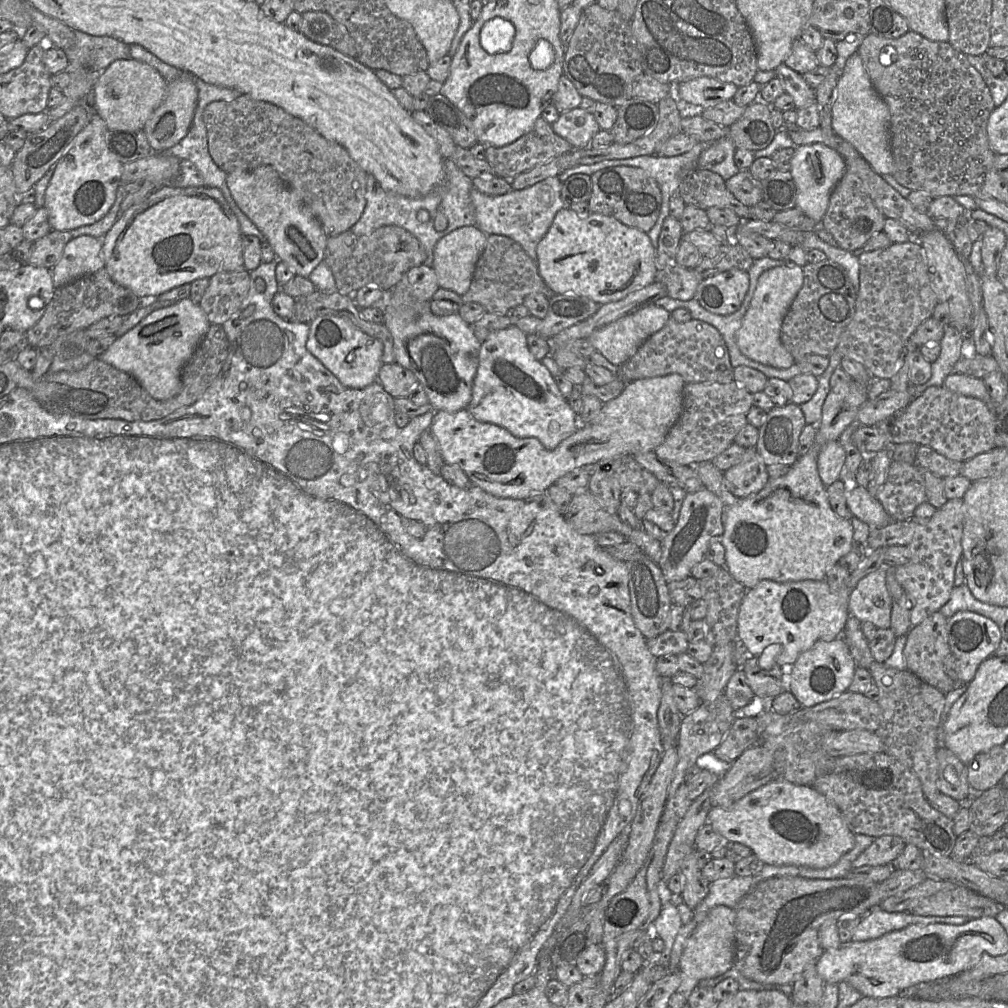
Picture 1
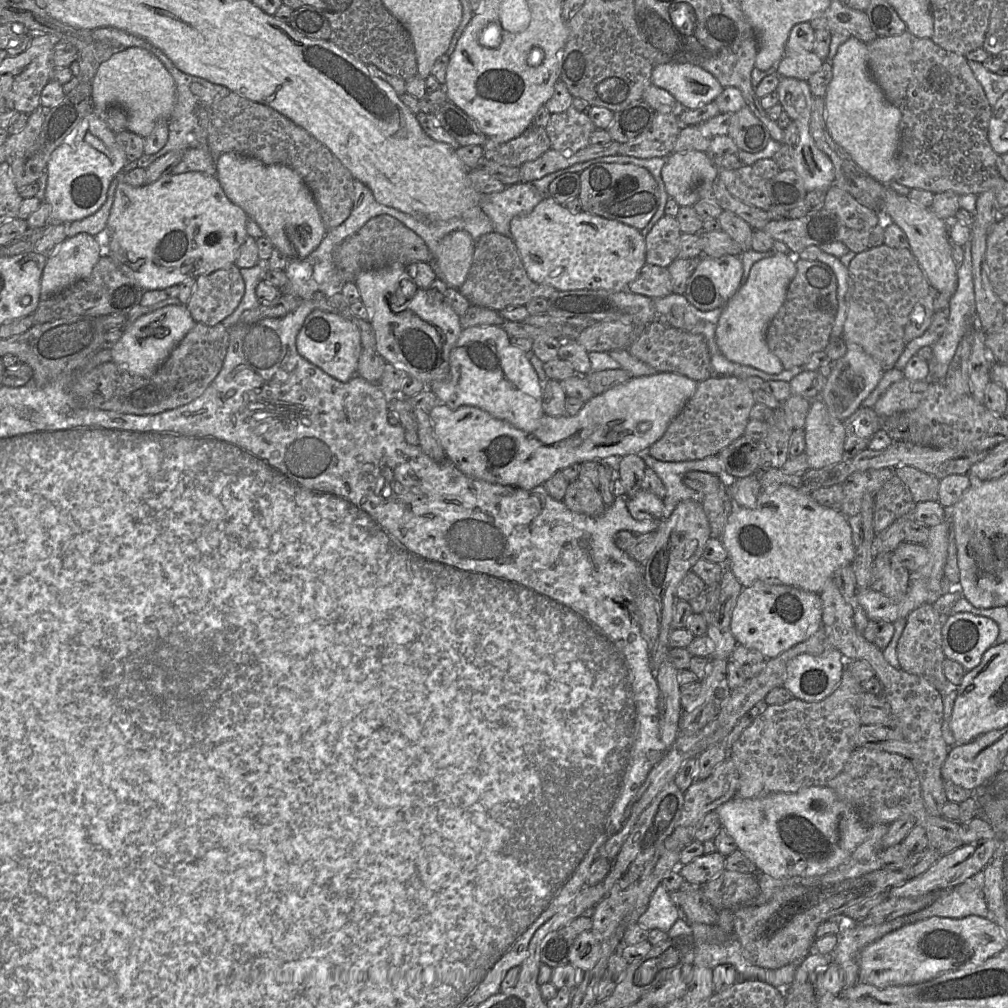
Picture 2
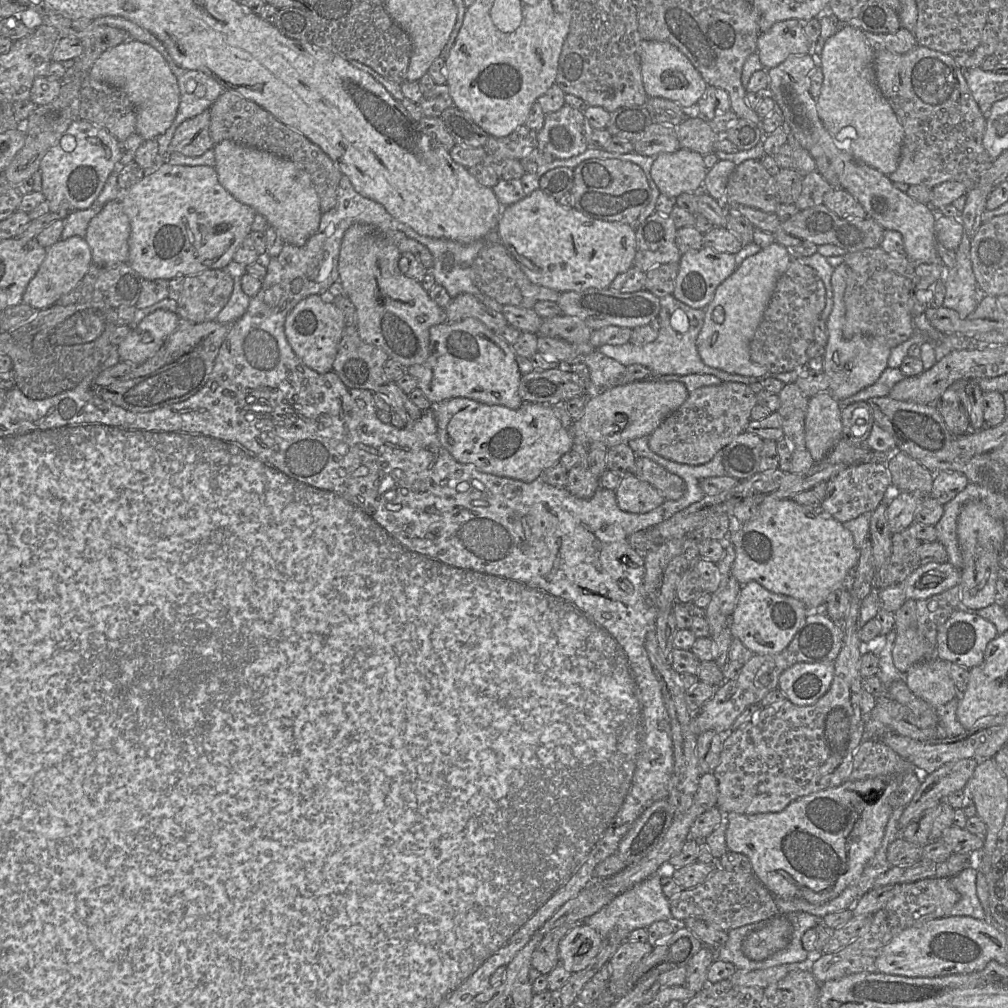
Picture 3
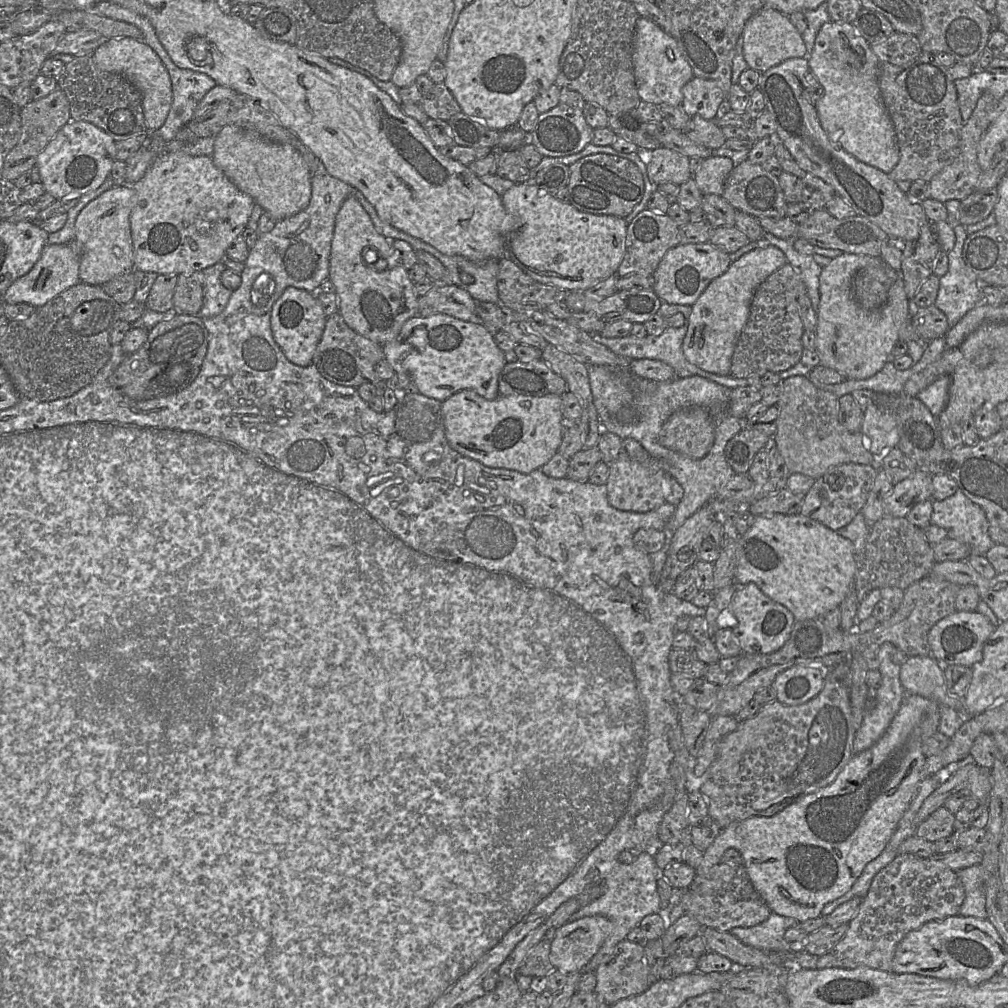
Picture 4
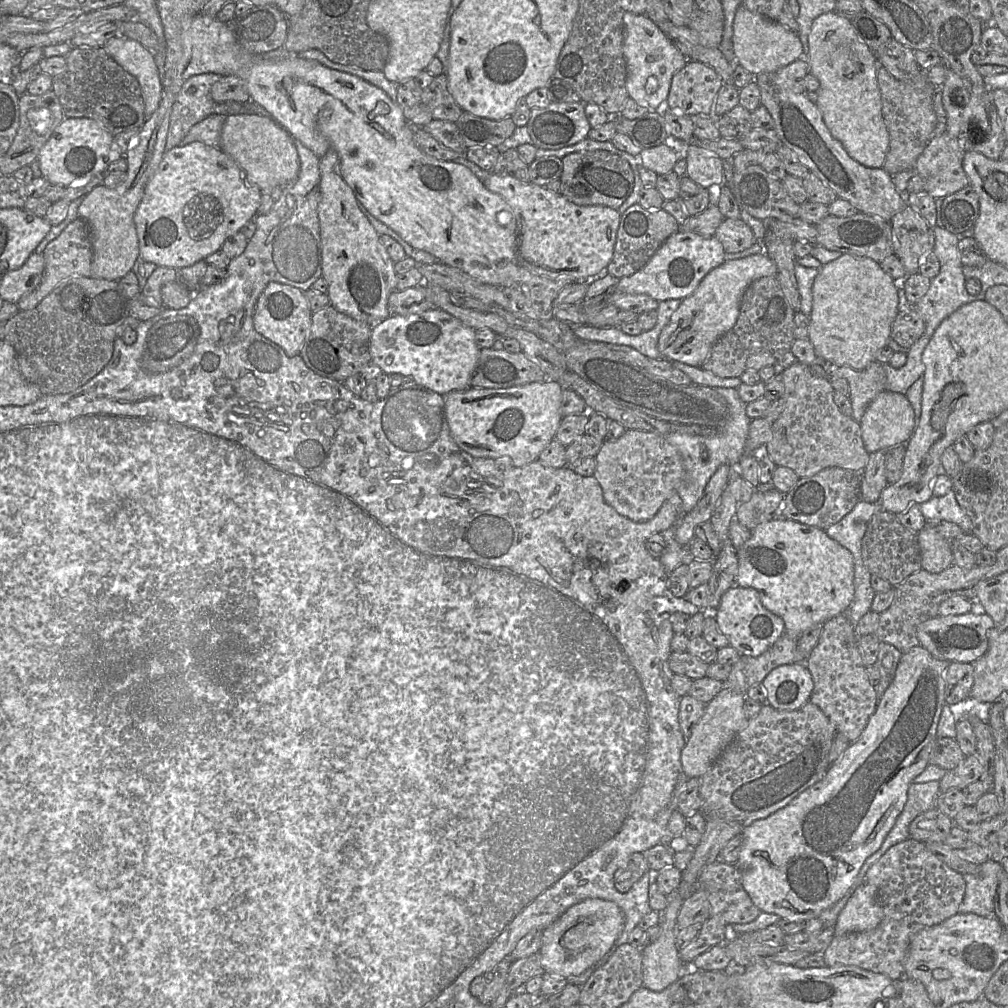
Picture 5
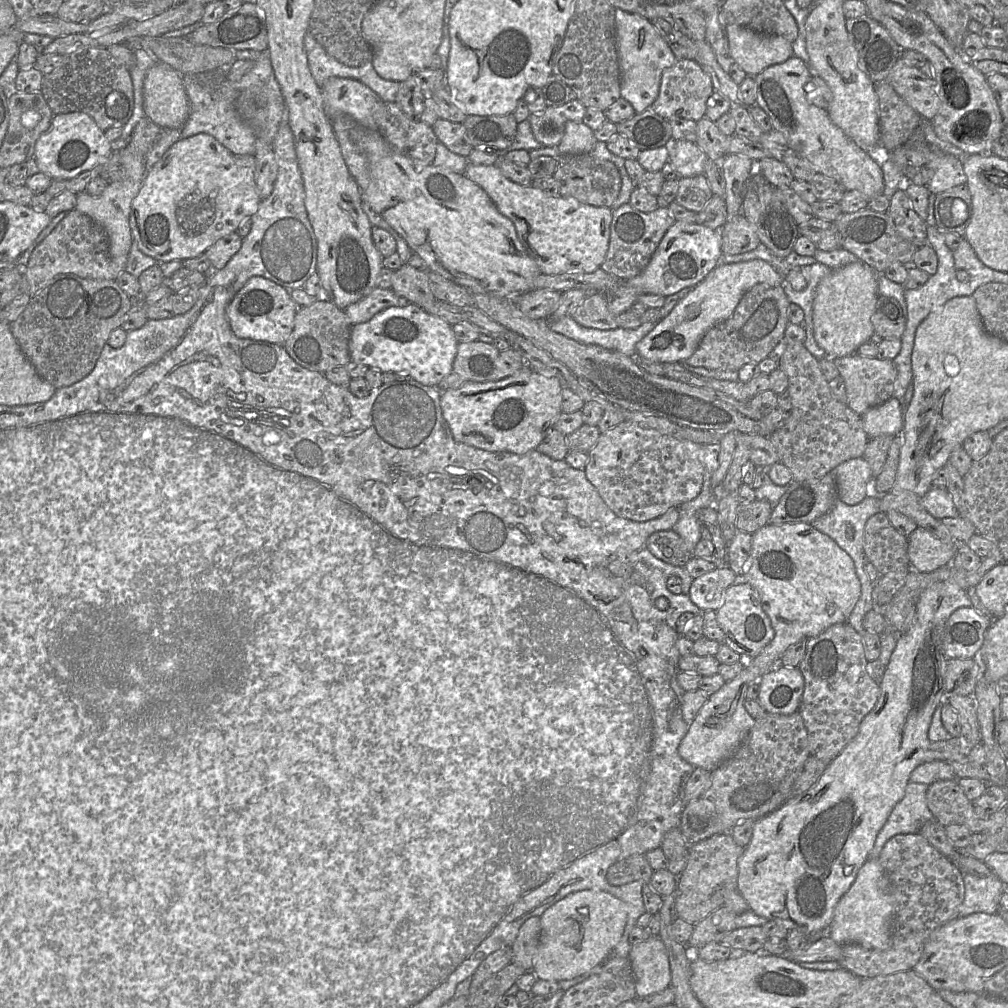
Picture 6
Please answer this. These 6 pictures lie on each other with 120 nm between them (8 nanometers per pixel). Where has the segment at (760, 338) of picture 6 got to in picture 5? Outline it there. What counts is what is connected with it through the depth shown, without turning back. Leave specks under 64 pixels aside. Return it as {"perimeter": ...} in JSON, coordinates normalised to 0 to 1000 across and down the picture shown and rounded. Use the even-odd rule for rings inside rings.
{"perimeter":[[[772,272],[758,274],[746,280],[737,292],[730,321],[710,338],[695,365],[716,375],[727,375],[734,374],[743,366],[753,369],[759,363],[771,362],[779,351],[785,349],[790,336],[788,332],[789,310],[777,289]]]}

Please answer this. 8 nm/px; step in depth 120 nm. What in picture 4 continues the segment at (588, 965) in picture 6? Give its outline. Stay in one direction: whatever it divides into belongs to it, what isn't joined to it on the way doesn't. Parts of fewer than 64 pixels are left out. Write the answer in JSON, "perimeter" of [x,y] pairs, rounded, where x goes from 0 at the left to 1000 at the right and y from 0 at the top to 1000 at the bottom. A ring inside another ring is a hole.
{"perimeter":[[[596,908],[563,914],[549,925],[546,954],[561,966],[577,965],[608,922],[607,914]]]}

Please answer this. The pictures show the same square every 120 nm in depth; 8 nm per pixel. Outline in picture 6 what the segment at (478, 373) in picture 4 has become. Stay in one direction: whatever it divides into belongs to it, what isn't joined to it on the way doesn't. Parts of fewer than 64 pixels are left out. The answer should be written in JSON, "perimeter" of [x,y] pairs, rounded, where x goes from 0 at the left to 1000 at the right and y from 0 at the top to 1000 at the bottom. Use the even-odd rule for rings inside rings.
{"perimeter":[[[412,302],[386,305],[364,319],[349,322],[346,347],[348,358],[378,369],[404,372],[412,378],[434,385],[446,371],[454,337],[448,322]]]}

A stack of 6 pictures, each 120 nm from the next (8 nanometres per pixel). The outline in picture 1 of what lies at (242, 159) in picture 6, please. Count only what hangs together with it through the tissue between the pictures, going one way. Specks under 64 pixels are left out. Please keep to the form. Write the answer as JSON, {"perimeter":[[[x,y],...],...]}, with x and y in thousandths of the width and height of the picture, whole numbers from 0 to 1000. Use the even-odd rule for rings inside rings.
{"perimeter":[[[164,183],[142,200],[120,211],[101,238],[103,265],[116,282],[127,286],[142,299],[182,282],[209,276],[220,269],[240,269],[241,232],[236,218],[220,190],[210,186],[176,186]]]}

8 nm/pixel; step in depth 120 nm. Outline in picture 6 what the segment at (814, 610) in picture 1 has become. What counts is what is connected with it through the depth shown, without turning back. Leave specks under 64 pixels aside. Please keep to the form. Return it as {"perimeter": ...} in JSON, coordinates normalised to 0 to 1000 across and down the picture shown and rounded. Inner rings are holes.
{"perimeter":[[[729,577],[720,584],[716,599],[710,605],[710,616],[718,628],[717,638],[739,655],[752,650],[768,632],[768,624],[756,604],[751,586],[740,577]]]}

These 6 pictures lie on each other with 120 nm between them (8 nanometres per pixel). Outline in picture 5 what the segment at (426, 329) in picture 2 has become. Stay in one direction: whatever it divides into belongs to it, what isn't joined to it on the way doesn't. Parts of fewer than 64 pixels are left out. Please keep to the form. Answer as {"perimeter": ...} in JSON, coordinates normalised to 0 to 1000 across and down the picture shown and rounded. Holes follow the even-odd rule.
{"perimeter":[[[327,147],[316,158],[318,196],[315,203],[315,216],[317,223],[317,237],[319,250],[319,276],[324,281],[324,293],[330,304],[336,310],[372,324],[384,316],[386,312],[385,297],[393,289],[392,261],[389,259],[371,225],[357,209],[355,198],[342,180],[337,169],[337,156],[331,147]]]}

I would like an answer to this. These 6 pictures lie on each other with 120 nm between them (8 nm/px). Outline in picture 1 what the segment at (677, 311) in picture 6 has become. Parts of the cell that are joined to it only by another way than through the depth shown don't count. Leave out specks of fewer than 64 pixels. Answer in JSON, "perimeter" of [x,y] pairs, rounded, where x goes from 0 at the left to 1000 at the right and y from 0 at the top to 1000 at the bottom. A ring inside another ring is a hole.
{"perimeter":[[[792,263],[788,265],[768,265],[760,268],[754,273],[747,296],[731,330],[732,344],[739,353],[758,362],[772,366],[781,366],[789,360],[788,354],[775,338],[775,324],[778,314],[797,283],[797,276],[797,266]]]}

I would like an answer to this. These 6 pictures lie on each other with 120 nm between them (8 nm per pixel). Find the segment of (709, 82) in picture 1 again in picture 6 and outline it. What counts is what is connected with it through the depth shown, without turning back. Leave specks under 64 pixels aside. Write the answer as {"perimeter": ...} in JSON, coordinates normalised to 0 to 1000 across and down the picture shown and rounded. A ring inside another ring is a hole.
{"perimeter":[[[610,9],[610,43],[615,66],[616,97],[626,102],[631,112],[645,107],[654,93],[657,71],[673,60],[646,21]]]}

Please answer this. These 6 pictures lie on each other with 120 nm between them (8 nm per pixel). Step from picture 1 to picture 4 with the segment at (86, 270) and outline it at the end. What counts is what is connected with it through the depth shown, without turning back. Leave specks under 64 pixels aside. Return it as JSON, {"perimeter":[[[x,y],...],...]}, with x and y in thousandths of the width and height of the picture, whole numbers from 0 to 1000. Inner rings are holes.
{"perimeter":[[[46,242],[33,266],[14,279],[2,296],[6,302],[26,301],[39,306],[79,280],[78,265],[79,254],[68,242]]]}

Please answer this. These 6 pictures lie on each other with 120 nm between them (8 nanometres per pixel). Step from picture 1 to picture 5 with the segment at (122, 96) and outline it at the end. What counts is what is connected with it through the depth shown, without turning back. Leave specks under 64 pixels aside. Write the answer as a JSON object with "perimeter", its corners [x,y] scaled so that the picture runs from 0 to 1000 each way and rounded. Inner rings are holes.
{"perimeter":[[[126,37],[109,38],[101,47],[104,53],[138,82],[143,100],[144,117],[157,107],[161,81],[151,53],[138,42]]]}

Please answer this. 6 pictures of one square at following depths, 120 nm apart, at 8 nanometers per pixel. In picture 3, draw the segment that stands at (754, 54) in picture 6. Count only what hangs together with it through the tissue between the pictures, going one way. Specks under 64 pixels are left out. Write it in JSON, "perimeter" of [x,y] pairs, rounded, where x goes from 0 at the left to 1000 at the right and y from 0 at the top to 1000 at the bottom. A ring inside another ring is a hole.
{"perimeter":[[[783,19],[770,22],[763,30],[755,32],[750,53],[759,68],[772,65],[782,56],[805,53],[806,45],[801,39],[797,22]]]}

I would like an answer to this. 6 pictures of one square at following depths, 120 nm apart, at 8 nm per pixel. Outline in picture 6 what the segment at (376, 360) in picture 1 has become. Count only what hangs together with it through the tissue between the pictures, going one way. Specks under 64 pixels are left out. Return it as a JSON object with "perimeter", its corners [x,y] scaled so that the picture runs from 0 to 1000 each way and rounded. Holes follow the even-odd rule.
{"perimeter":[[[249,275],[233,293],[224,308],[232,331],[237,335],[282,343],[290,330],[295,311],[295,305],[288,294],[288,289],[262,275]]]}

